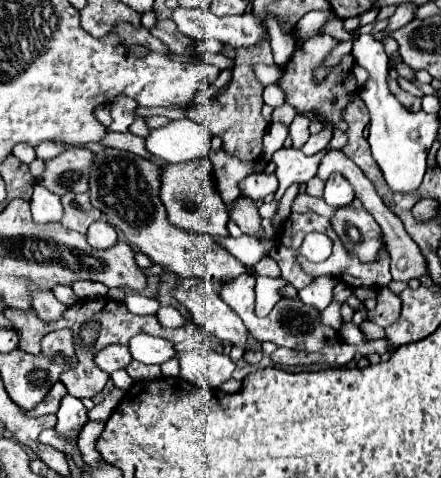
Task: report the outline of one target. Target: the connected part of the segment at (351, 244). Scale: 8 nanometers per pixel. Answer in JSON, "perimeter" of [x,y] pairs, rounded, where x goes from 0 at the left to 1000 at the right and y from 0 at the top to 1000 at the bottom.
{"perimeter":[[[764,435],[751,452],[751,473],[782,519],[828,548],[846,548],[859,519],[868,515],[864,477],[828,435]]]}

